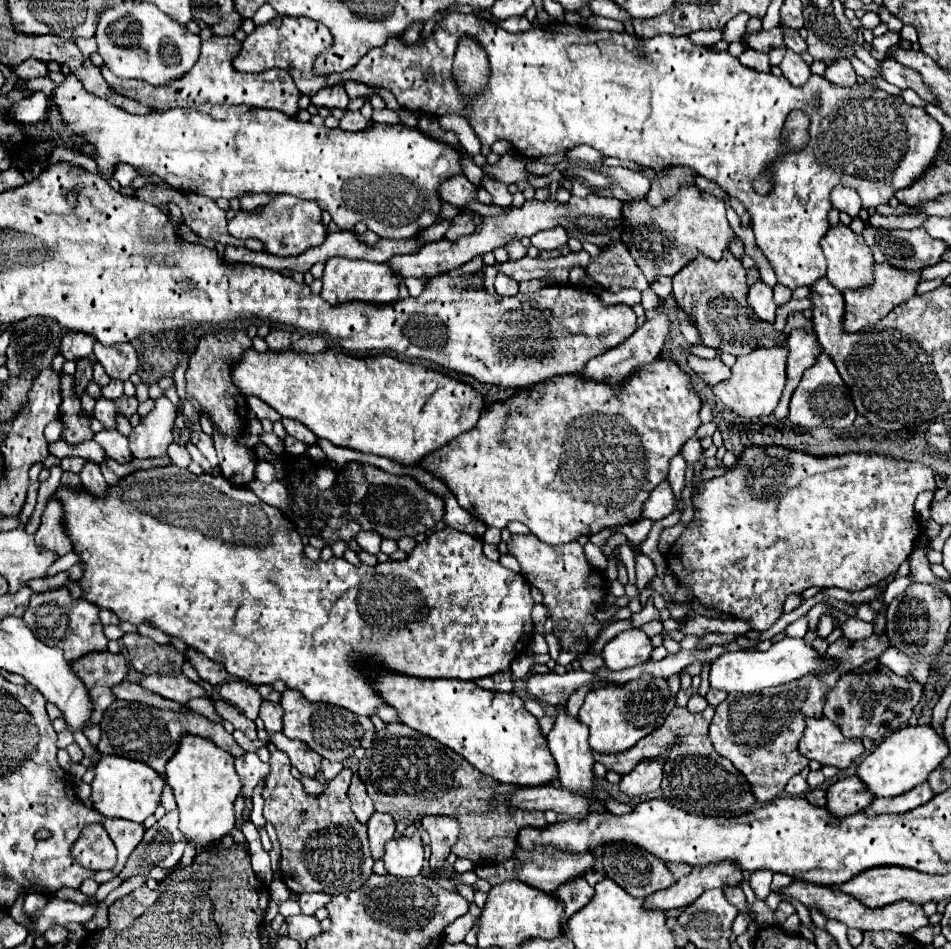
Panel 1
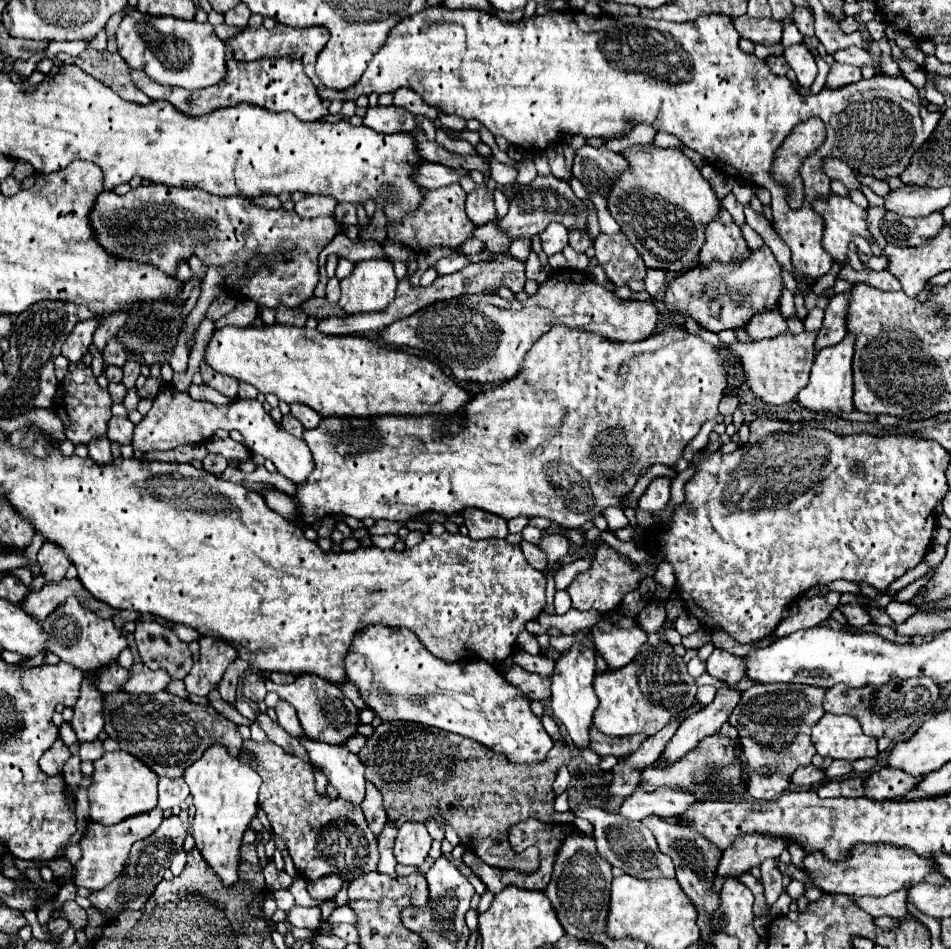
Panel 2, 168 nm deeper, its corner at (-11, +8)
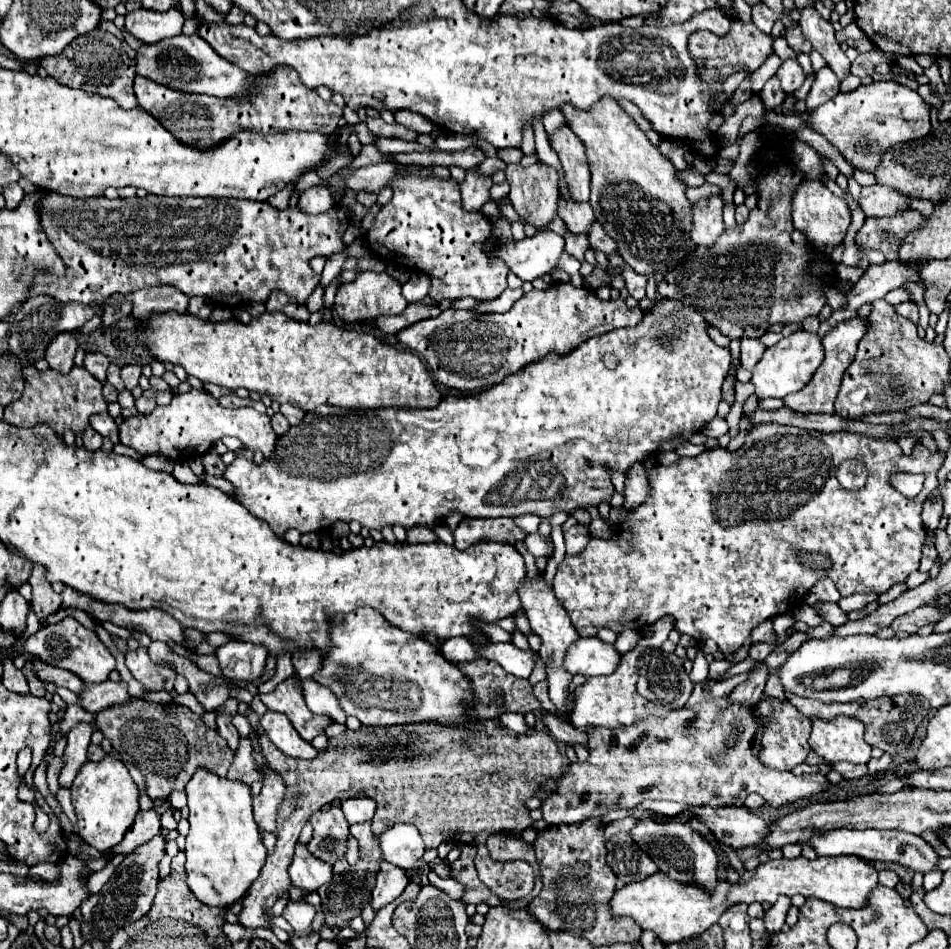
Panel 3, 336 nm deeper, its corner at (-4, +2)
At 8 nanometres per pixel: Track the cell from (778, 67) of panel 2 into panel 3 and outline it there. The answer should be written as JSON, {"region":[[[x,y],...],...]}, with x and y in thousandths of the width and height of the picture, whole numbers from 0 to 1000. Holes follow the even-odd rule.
{"region":[[[812,80],[812,82],[803,89],[803,93],[801,93],[801,97],[799,97],[799,103],[801,103],[801,107],[803,107],[805,114],[816,114],[816,112],[822,110],[824,97],[822,97],[822,91],[820,91],[820,86],[818,86],[818,80]]]}

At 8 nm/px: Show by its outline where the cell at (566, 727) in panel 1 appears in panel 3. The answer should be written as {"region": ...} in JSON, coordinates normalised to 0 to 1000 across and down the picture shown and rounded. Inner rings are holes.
{"region":[[[568,603],[568,607],[566,607],[564,613],[559,613],[559,615],[551,613],[551,617],[547,622],[547,628],[549,628],[549,641],[551,641],[551,645],[553,645],[555,653],[557,653],[557,660],[562,664],[562,668],[566,668],[570,672],[568,691],[570,691],[572,702],[574,702],[574,719],[576,719],[578,738],[585,744],[587,754],[593,757],[593,759],[597,759],[597,750],[595,750],[595,744],[599,742],[599,725],[597,723],[599,723],[599,719],[601,719],[604,712],[595,704],[591,704],[591,693],[593,693],[597,681],[604,679],[610,672],[610,668],[608,668],[608,664],[604,664],[604,660],[601,660],[595,643],[585,632],[580,620],[576,620],[572,615],[570,603]]]}

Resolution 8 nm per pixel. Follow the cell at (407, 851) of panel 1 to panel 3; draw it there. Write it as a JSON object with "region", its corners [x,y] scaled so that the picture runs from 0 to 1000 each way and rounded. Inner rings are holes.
{"region":[[[414,868],[400,881],[400,889],[404,906],[423,917],[437,915],[448,896],[442,877],[431,868]]]}

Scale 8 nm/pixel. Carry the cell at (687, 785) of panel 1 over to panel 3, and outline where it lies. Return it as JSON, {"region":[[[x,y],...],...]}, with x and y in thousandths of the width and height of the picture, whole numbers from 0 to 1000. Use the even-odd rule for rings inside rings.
{"region":[[[576,752],[576,754],[572,754],[572,763],[576,765],[578,773],[580,773],[587,782],[591,782],[593,786],[606,786],[606,784],[610,784],[610,786],[614,786],[614,788],[618,786],[618,773],[616,773],[614,769],[604,767],[599,761],[593,761],[591,757]]]}

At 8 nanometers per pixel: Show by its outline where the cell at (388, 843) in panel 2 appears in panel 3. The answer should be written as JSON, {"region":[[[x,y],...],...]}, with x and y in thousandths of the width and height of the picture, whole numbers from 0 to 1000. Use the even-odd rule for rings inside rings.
{"region":[[[402,906],[400,917],[395,921],[395,934],[391,938],[391,946],[393,946],[391,955],[393,955],[393,959],[397,959],[404,953],[419,946],[427,934],[429,934],[427,919],[419,917],[419,913],[410,913],[410,908]]]}

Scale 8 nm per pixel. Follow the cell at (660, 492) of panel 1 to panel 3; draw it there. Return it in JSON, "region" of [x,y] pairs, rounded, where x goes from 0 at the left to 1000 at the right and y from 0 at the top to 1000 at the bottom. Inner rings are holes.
{"region":[[[669,489],[669,491],[662,493],[662,497],[658,502],[660,502],[660,508],[658,508],[658,518],[656,518],[656,525],[658,525],[656,535],[658,537],[669,537],[669,533],[679,529],[679,525],[683,521],[683,510],[681,510],[681,504],[679,504],[679,495],[675,493],[675,489]]]}

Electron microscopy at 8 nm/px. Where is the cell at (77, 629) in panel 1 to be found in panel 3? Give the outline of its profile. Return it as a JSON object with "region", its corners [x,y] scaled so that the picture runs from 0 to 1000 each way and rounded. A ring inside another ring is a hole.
{"region":[[[69,649],[61,658],[44,660],[36,670],[32,670],[27,674],[27,687],[40,691],[44,698],[48,698],[53,702],[61,702],[61,704],[82,710],[88,719],[109,719],[114,714],[114,710],[122,704],[118,687],[103,672],[103,668],[99,664],[88,662],[76,649]]]}

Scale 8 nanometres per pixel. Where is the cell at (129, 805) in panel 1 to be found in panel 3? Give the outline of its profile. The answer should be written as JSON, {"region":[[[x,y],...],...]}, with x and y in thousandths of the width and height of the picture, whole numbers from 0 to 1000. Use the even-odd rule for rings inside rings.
{"region":[[[109,797],[105,803],[90,803],[82,818],[78,820],[76,828],[76,847],[82,860],[80,875],[88,887],[99,891],[101,896],[109,898],[122,891],[130,877],[139,870],[145,854],[147,854],[147,835],[141,826],[135,809],[120,797]]]}

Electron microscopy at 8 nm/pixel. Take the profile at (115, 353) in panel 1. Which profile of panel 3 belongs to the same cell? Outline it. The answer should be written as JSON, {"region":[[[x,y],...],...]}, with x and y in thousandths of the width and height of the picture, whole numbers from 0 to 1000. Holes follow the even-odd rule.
{"region":[[[93,371],[93,373],[90,373],[90,379],[88,379],[88,388],[90,388],[99,398],[103,398],[103,403],[109,403],[109,400],[111,400],[114,384],[116,384],[116,379],[114,379],[109,373],[103,373],[103,371]]]}

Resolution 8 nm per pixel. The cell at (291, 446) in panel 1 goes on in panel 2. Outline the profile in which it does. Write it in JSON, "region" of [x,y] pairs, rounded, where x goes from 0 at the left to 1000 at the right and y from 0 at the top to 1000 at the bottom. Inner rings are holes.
{"region":[[[302,436],[302,438],[298,438],[298,443],[295,443],[295,449],[304,455],[304,457],[308,457],[308,459],[312,459],[312,462],[317,462],[319,459],[319,449],[317,449],[317,445],[312,443],[312,440],[308,440],[306,436]]]}

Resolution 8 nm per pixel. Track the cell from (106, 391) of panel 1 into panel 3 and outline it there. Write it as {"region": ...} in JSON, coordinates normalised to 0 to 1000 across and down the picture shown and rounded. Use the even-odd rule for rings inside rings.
{"region":[[[130,386],[128,388],[128,400],[130,400],[130,405],[132,405],[135,411],[139,411],[141,407],[145,407],[147,394],[149,394],[147,386]]]}

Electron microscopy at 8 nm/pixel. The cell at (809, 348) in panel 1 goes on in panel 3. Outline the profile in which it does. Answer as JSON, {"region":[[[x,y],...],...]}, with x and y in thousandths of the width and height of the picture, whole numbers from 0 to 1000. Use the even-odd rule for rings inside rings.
{"region":[[[944,274],[930,276],[927,280],[915,280],[909,291],[890,308],[890,320],[883,327],[877,327],[871,337],[862,339],[860,354],[869,354],[883,339],[900,335],[906,320],[915,320],[923,314],[930,314],[932,308],[946,303],[955,295],[965,295],[965,285]]]}

